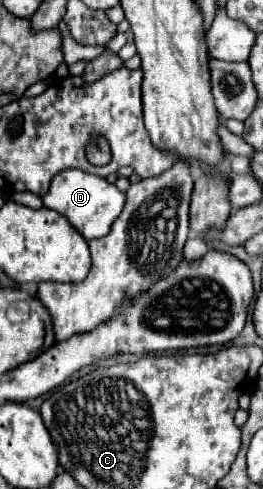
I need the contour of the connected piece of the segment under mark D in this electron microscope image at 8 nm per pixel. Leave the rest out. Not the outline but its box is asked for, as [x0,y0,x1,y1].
[43,169,125,239]

